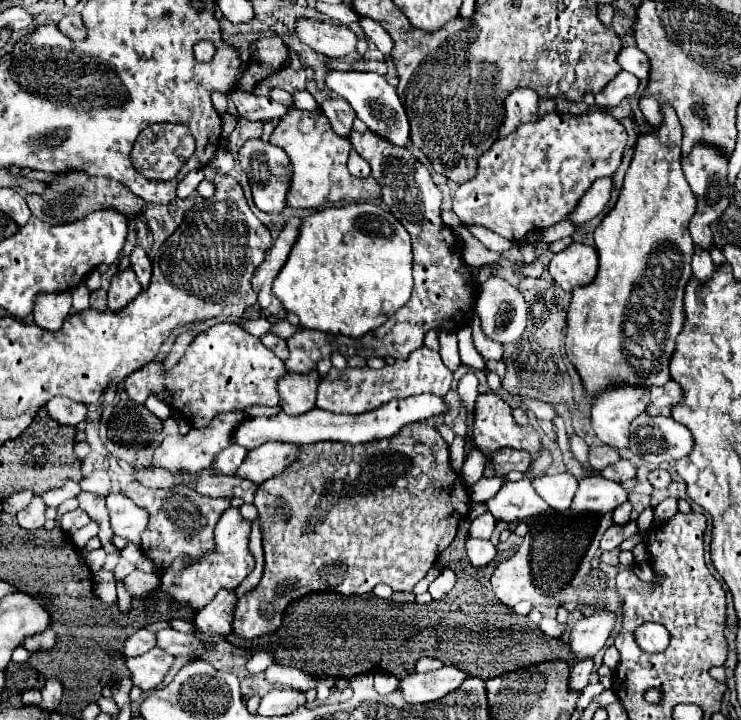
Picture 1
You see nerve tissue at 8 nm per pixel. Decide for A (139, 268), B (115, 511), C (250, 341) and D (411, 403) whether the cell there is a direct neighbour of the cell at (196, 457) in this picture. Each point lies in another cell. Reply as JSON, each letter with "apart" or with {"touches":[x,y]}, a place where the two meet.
{"A":"apart","B":"apart","C":{"touches":[214,417]},"D":{"touches":[237,427]}}

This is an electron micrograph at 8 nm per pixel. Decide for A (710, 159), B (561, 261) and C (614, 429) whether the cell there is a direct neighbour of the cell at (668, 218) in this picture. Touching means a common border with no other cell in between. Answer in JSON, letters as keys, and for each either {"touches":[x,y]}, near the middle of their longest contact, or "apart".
{"A":{"touches":[695,199]},"B":{"touches":[595,274]},"C":{"touches":[621,385]}}

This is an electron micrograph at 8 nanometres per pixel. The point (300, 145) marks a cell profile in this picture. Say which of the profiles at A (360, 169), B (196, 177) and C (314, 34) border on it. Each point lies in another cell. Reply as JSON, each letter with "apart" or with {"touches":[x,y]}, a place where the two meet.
{"A":{"touches":[350,171]},"B":"apart","C":"apart"}

